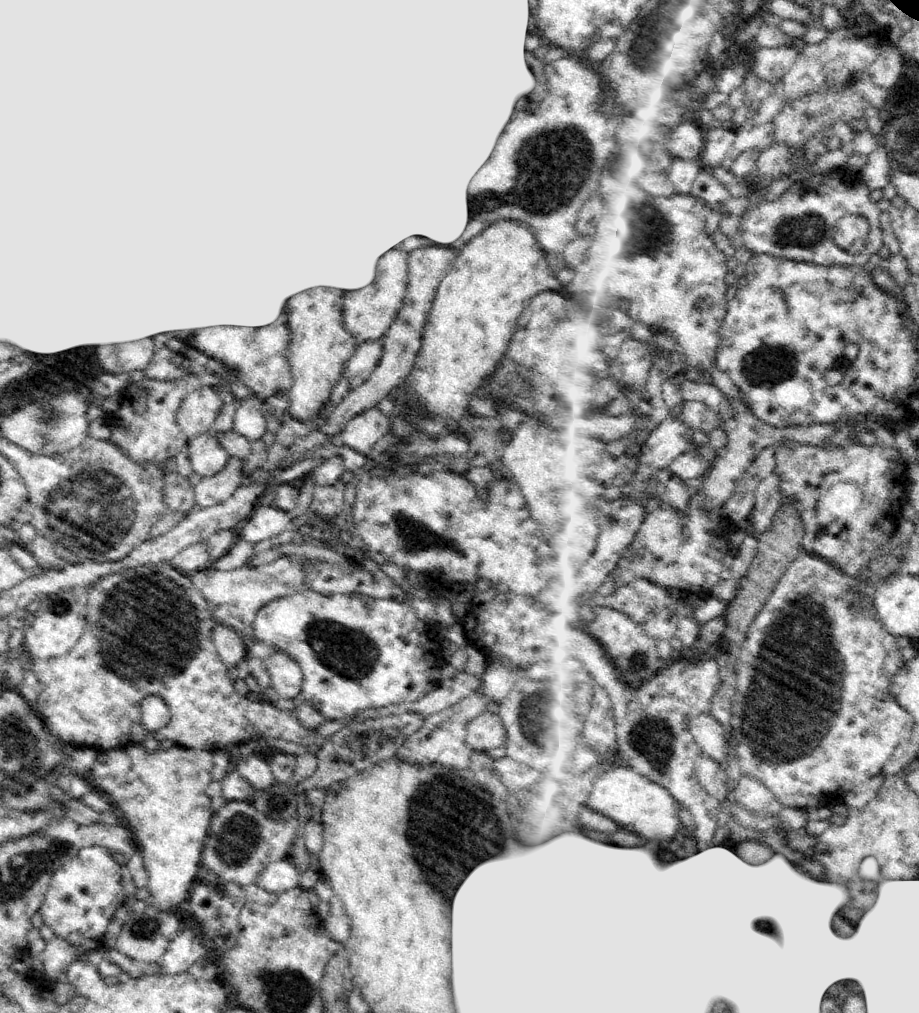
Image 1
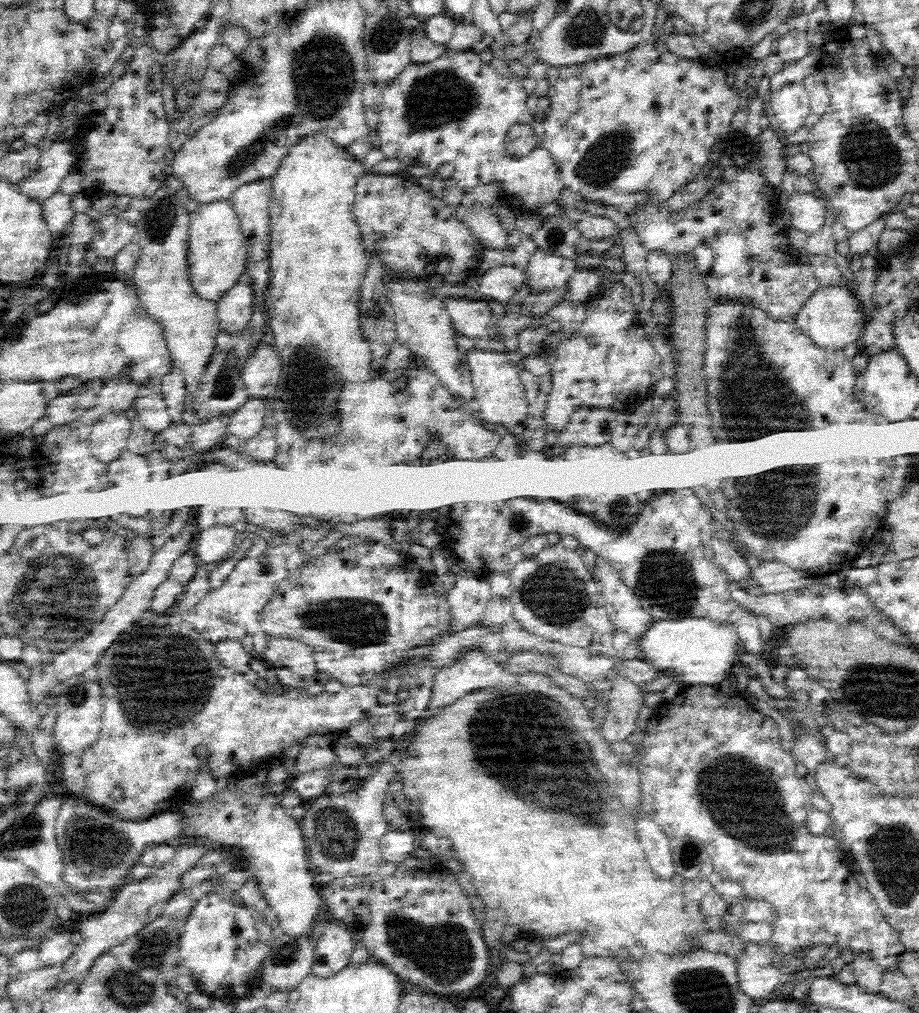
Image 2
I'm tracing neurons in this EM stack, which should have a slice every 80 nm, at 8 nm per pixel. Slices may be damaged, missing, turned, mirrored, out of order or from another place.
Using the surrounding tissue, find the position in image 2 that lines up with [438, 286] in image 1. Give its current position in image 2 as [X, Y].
[267, 217]

